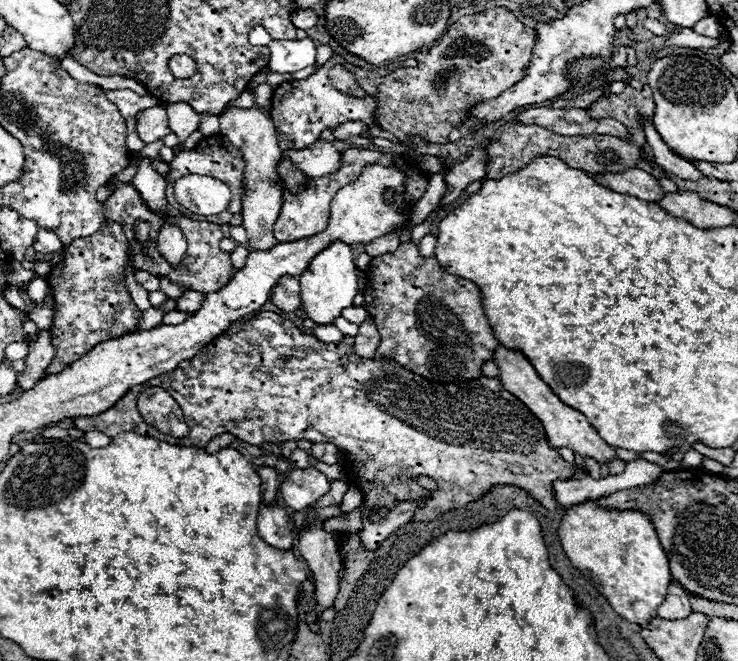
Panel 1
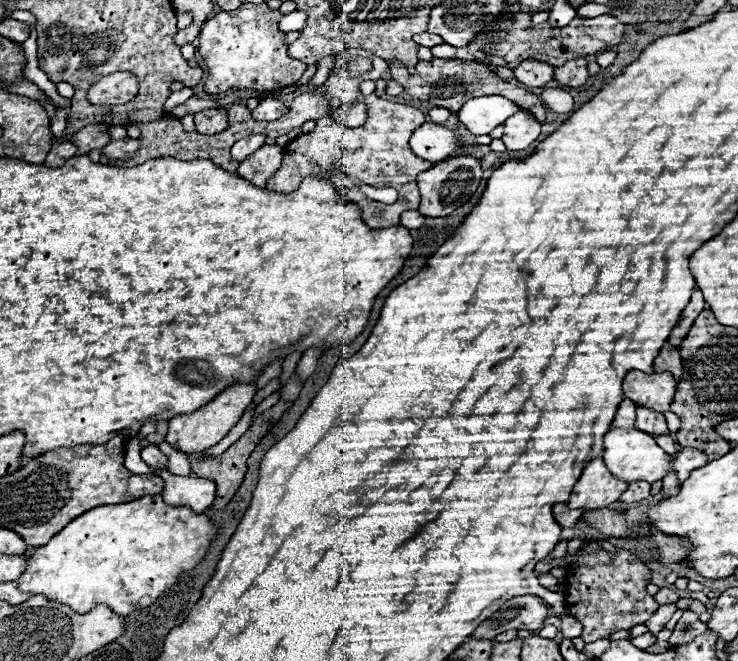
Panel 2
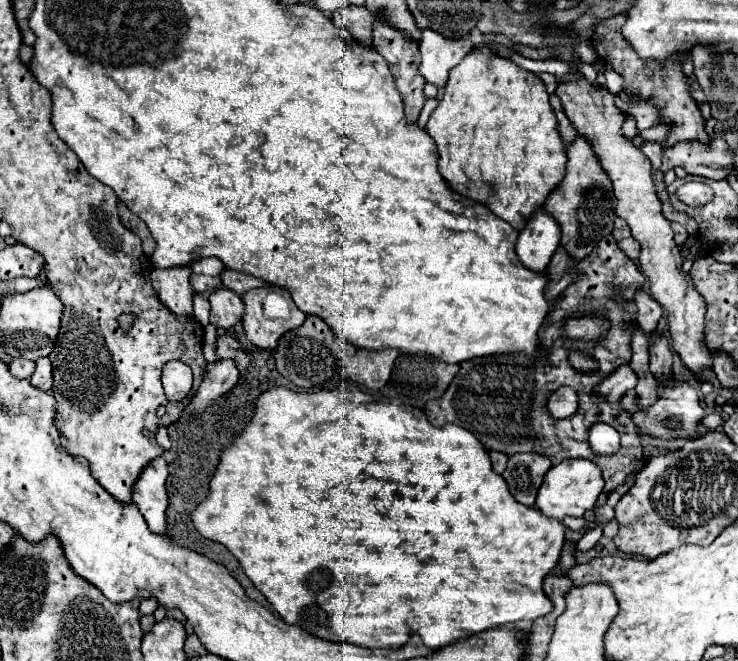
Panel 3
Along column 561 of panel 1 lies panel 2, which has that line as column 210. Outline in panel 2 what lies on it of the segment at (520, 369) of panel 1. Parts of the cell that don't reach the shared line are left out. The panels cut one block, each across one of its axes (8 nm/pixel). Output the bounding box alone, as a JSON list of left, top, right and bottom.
[166,378,256,452]

